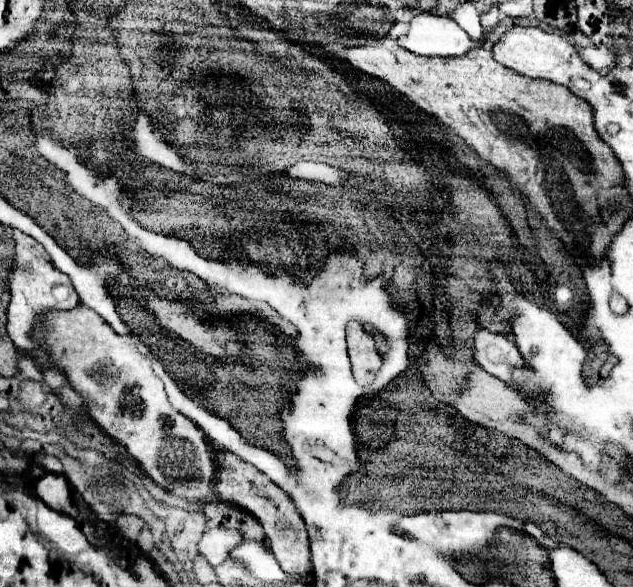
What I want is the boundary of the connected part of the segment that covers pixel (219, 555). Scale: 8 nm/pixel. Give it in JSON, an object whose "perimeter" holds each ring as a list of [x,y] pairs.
{"perimeter":[[[208,529],[200,543],[198,543],[198,553],[210,563],[210,565],[220,565],[226,561],[226,555],[242,543],[240,531],[228,531],[228,529]]]}

